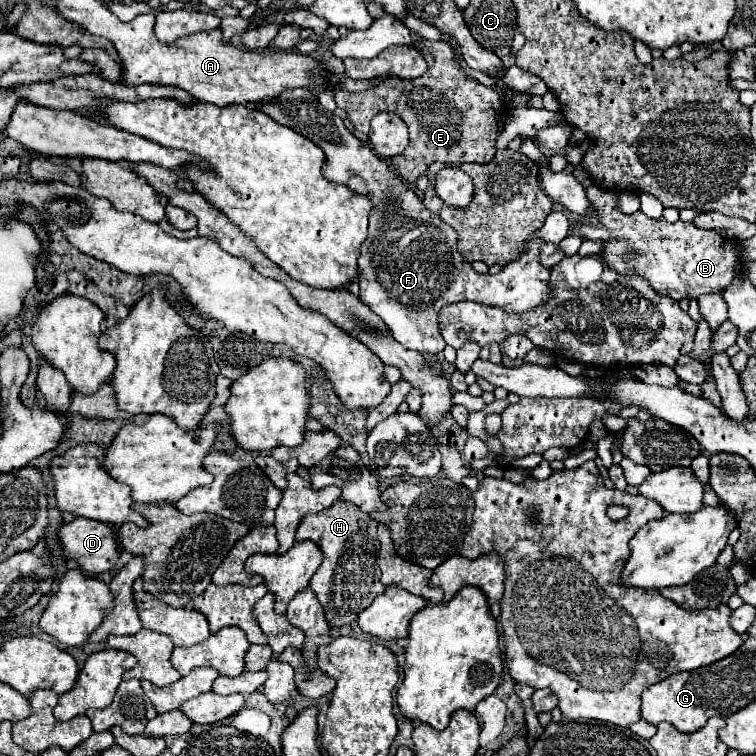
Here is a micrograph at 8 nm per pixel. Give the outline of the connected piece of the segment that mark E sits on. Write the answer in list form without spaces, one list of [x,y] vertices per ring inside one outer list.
[[[417,38],[411,46],[419,52],[429,52],[435,60],[423,76],[411,80],[387,76],[367,92],[335,92],[337,106],[347,112],[347,118],[359,132],[369,130],[369,122],[377,112],[387,110],[399,114],[409,128],[409,144],[403,154],[391,162],[401,178],[411,184],[415,184],[417,176],[427,172],[431,162],[453,166],[465,162],[491,162],[495,156],[495,140],[503,130],[503,126],[500,126],[501,110],[491,109],[505,108],[498,94],[471,80],[463,70],[457,68],[449,44]]]

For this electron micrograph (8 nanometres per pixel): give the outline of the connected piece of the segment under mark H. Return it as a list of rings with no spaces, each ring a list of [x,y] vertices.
[[[337,500],[321,514],[309,514],[297,528],[297,540],[311,540],[323,552],[323,564],[311,578],[311,590],[325,610],[325,620],[331,628],[341,628],[357,620],[375,596],[385,592],[377,566],[377,522],[369,514],[361,514],[355,506]]]

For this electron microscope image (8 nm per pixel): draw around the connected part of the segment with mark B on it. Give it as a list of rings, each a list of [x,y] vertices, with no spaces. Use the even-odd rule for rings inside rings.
[[[595,184],[587,188],[587,198],[593,212],[587,212],[575,224],[575,228],[581,230],[581,238],[603,242],[599,254],[607,266],[621,274],[639,274],[657,294],[673,300],[693,300],[707,292],[725,290],[725,286],[743,270],[739,246],[715,230],[701,230],[693,222],[681,220],[669,224],[665,218],[655,220],[641,210],[627,216],[617,208],[617,194]]]

